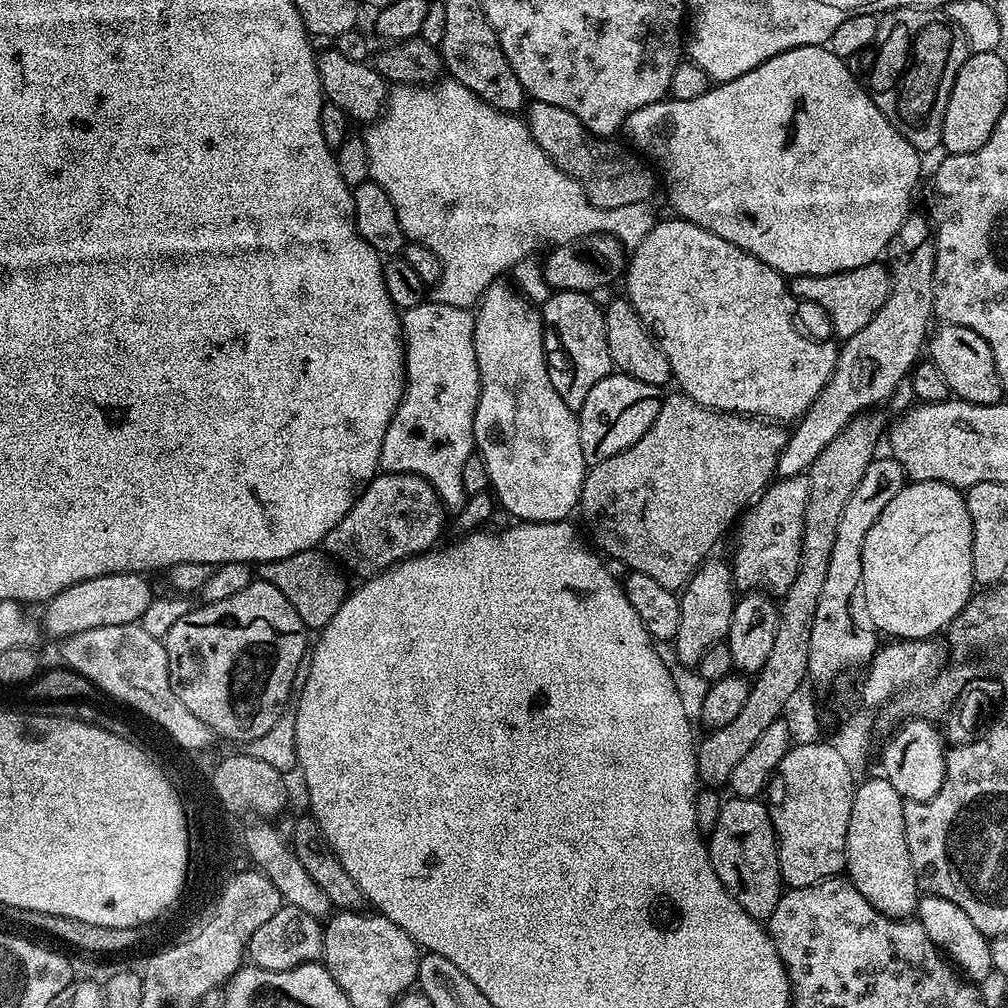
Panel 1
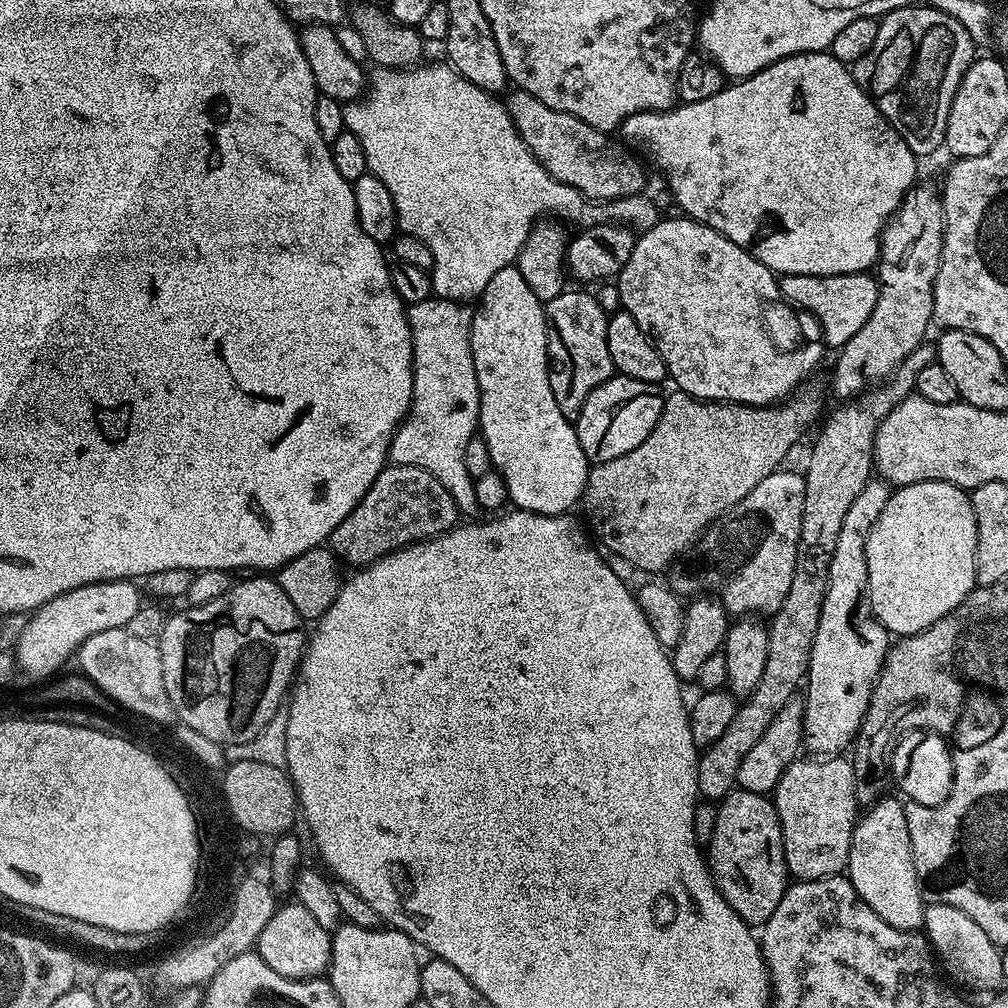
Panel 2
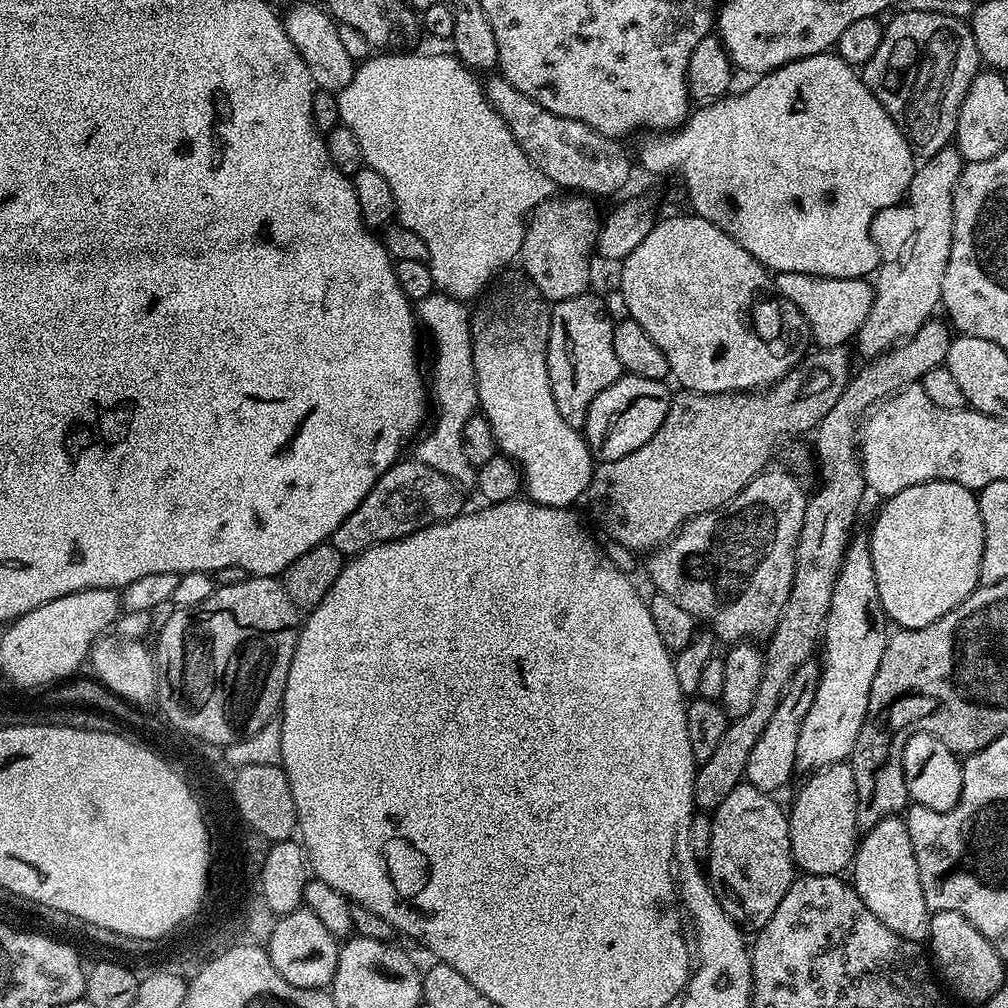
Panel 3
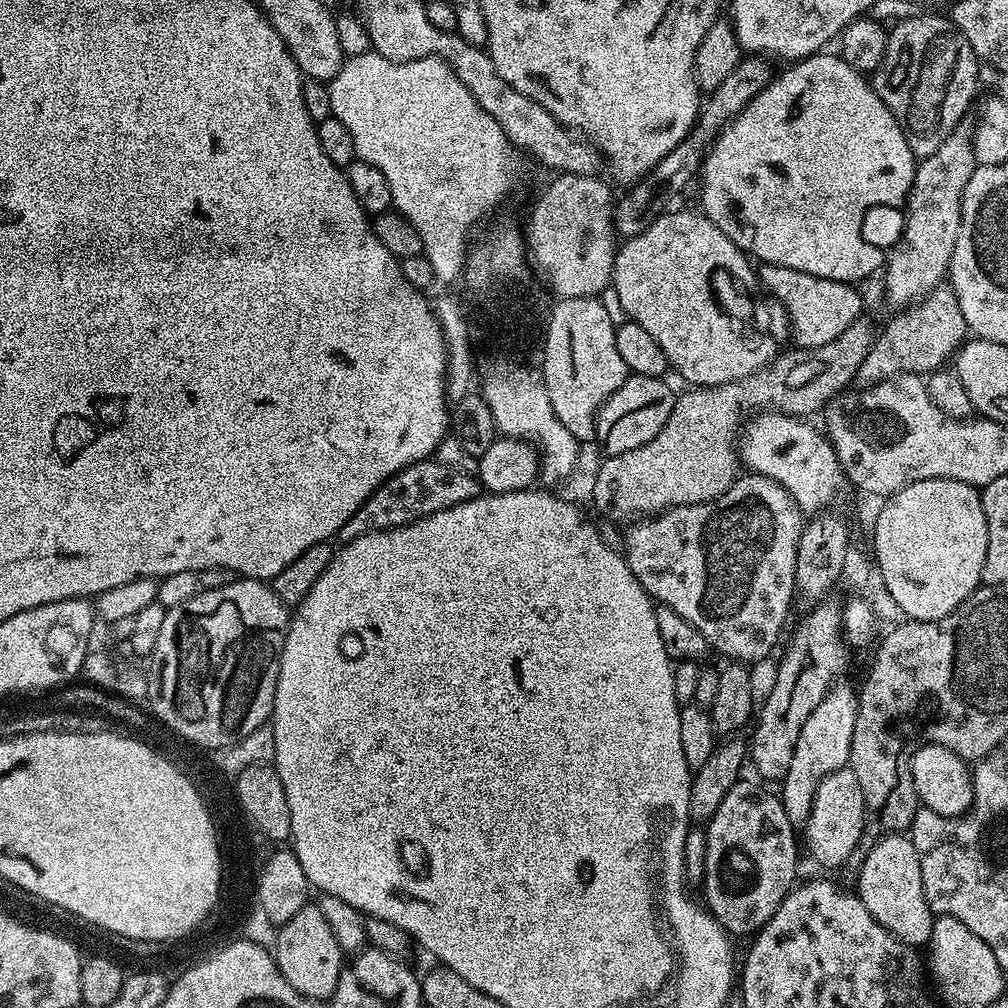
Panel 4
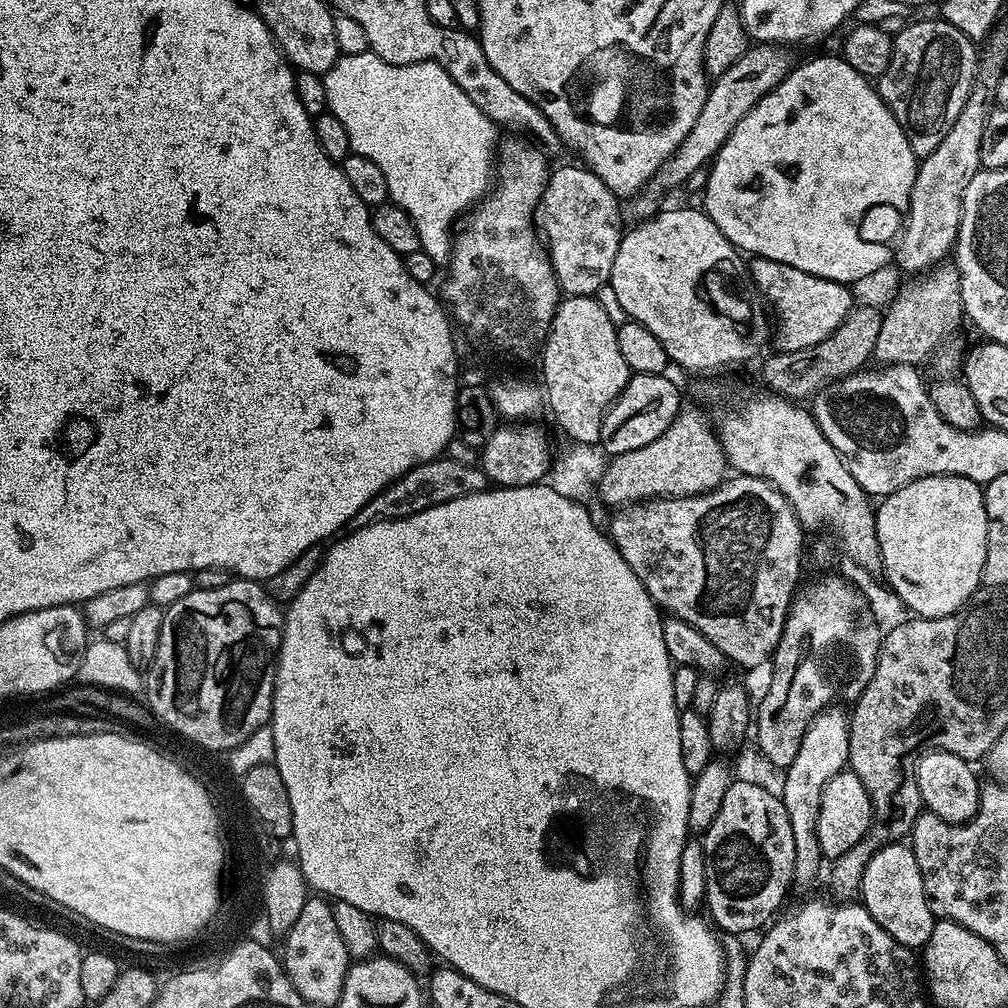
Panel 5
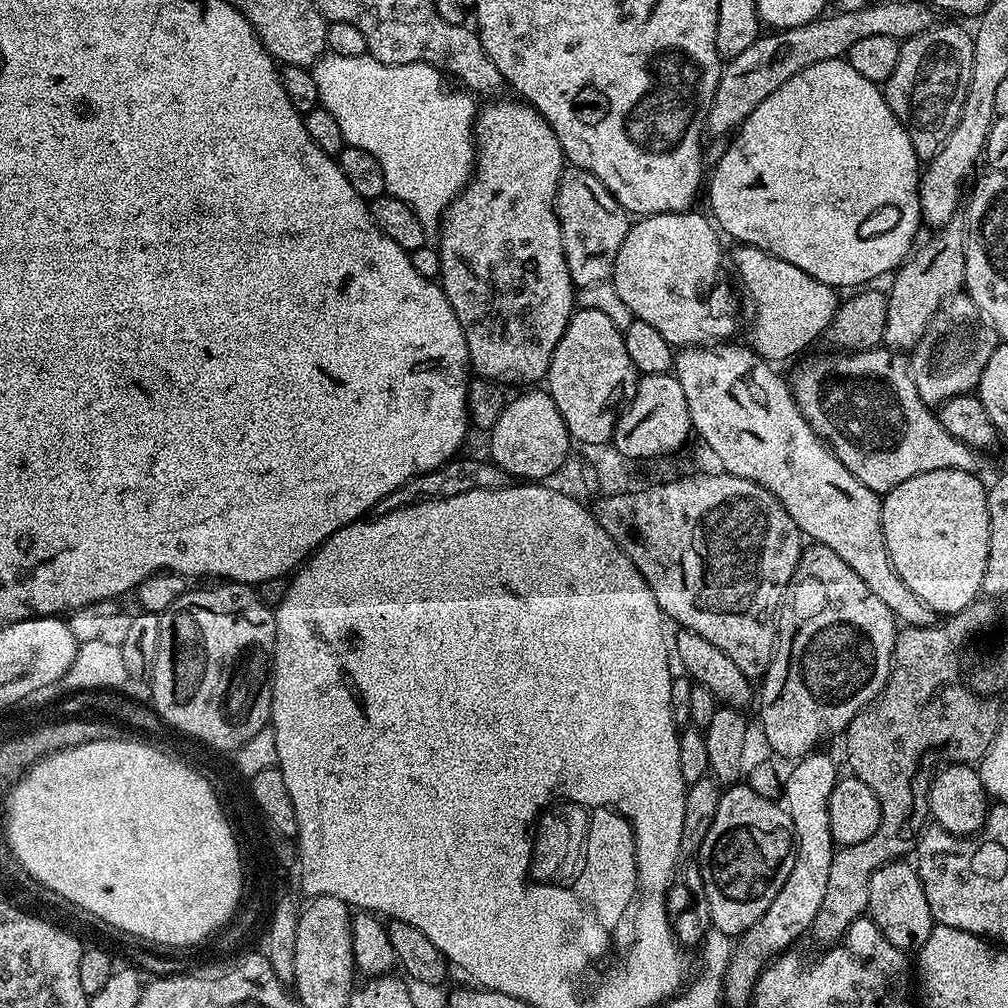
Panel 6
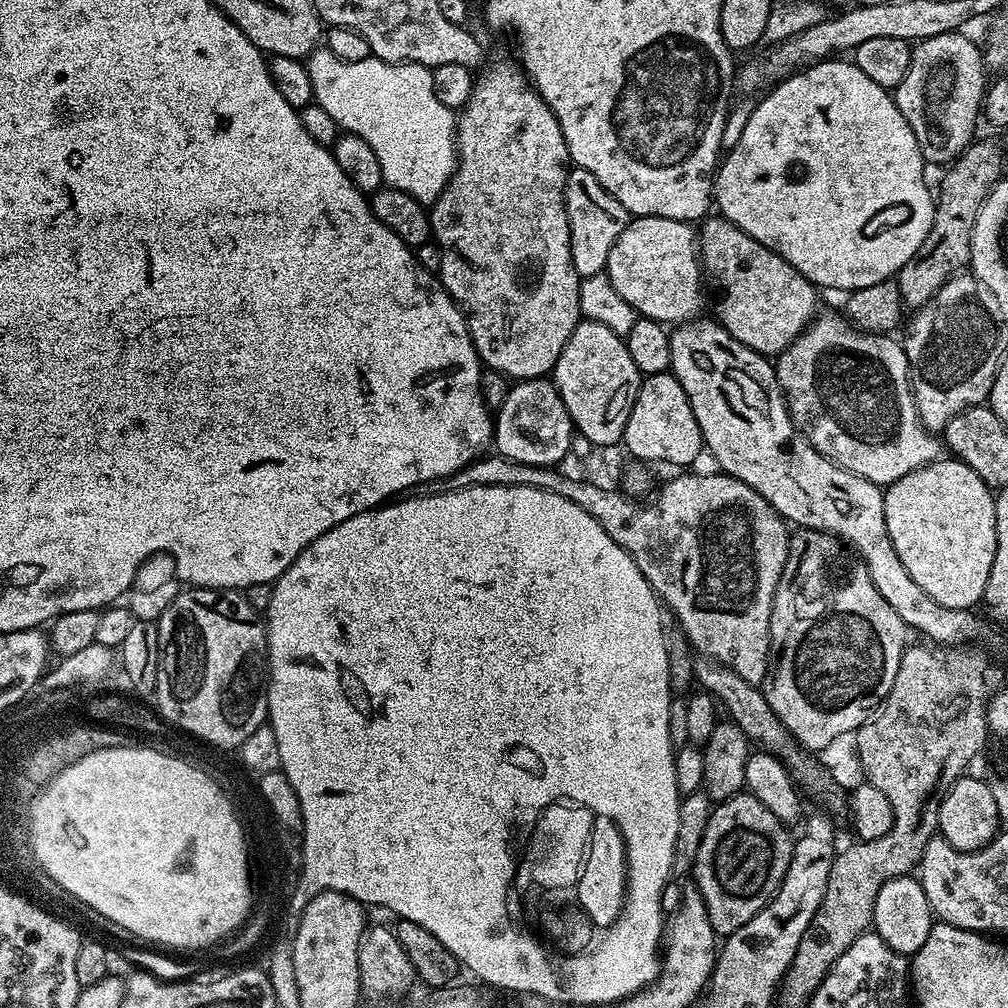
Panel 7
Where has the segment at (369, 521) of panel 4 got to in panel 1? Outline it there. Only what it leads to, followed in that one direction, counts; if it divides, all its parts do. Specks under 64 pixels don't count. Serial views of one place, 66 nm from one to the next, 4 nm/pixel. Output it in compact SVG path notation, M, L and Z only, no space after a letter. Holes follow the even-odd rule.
M381 471L350 506L346 518L326 534L322 548L332 560L360 576L356 578L377 576L411 556L435 549L444 532L444 516L445 506L426 478Z

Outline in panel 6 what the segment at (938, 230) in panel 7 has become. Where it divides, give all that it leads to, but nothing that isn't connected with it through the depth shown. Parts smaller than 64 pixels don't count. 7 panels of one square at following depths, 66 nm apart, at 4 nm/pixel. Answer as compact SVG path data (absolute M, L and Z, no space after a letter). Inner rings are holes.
M954 218L933 235L936 236L933 240L924 245L921 243L896 269L891 277L892 289L887 289L886 292L888 309L886 310L884 344L887 347L893 350L915 348L922 334L926 334L934 314L944 305L944 301L957 295L964 288L965 235L965 225L961 221L959 224L959 219Z

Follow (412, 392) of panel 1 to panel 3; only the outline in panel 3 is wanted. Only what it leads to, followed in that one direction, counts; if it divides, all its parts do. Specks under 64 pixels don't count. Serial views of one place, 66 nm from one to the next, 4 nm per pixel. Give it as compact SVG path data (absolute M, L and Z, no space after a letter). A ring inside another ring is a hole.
M439 290L430 298L415 301L414 311L419 323L432 335L432 376L430 372L430 408L436 417L427 425L426 431L415 441L415 459L426 466L446 474L462 490L472 490L476 486L478 469L466 459L462 450L462 426L471 416L477 415L476 375L472 357L472 320L461 301Z

